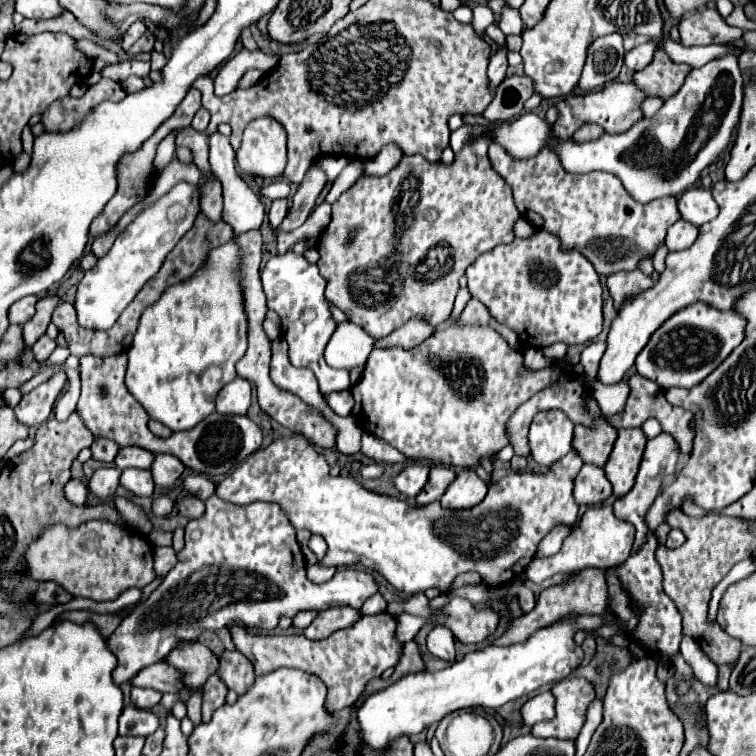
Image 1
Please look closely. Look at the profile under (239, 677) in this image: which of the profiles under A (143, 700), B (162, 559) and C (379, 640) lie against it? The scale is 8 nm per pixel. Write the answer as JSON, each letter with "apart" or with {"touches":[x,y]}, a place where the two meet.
{"A":"apart","B":"apart","C":{"touches":[249,660]}}

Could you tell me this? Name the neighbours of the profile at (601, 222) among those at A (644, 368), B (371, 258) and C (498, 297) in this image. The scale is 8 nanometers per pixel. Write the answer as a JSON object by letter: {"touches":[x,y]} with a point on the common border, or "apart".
{"A":"apart","B":{"touches":[504,180]},"C":{"touches":[572,250]}}

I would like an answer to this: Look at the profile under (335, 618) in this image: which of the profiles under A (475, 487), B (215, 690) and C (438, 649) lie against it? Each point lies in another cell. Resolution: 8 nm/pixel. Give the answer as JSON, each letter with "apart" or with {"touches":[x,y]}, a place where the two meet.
{"A":"apart","B":"apart","C":"apart"}

